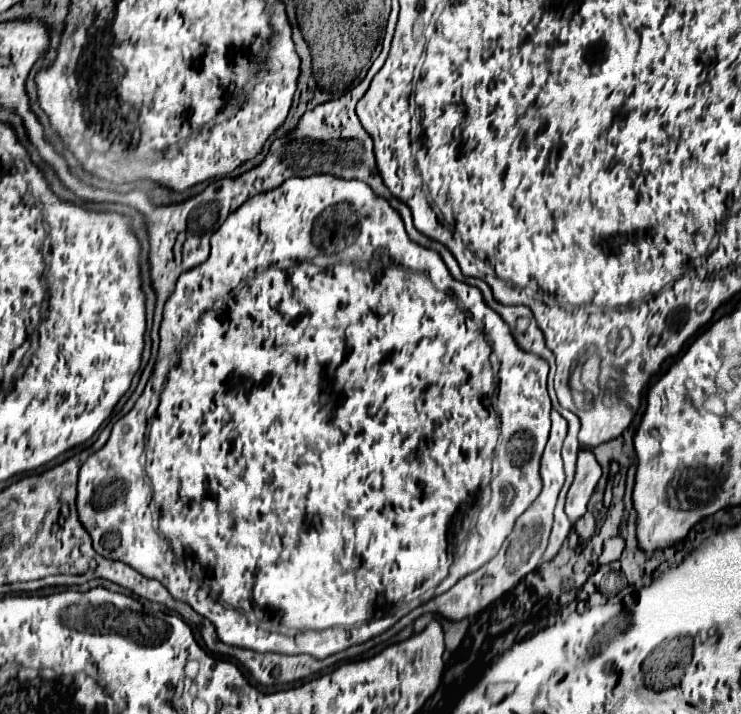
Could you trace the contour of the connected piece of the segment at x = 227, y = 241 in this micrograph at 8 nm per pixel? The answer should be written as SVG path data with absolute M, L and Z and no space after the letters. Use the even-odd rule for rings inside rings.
M314 174L314 176L306 176L306 178L288 178L288 180L286 180L286 182L284 182L284 184L282 184L282 186L278 186L278 188L274 188L274 190L268 190L268 192L262 192L262 194L256 194L256 196L252 196L252 198L250 198L250 200L248 200L248 202L244 202L244 204L242 204L242 206L240 206L240 208L238 208L238 210L236 210L236 212L234 212L234 214L232 214L232 216L230 216L230 218L228 218L228 220L226 220L226 222L224 222L224 224L222 224L222 226L220 226L220 228L218 228L218 230L216 230L216 232L214 232L214 234L212 234L212 238L210 238L210 246L212 246L212 250L210 250L210 258L208 258L208 260L206 260L206 262L204 262L204 264L200 264L200 266L196 266L196 268L192 268L192 270L188 270L188 272L184 272L184 274L182 274L182 276L180 276L180 278L178 278L178 284L176 284L176 290L174 290L174 294L172 294L172 296L170 296L170 298L168 298L168 302L166 302L166 308L164 308L164 322L162 322L162 324L190 324L190 326L194 326L194 334L192 334L192 340L190 340L190 342L188 342L188 344L186 344L186 346L184 346L184 348L182 348L182 350L178 350L178 352L176 352L176 354L174 354L174 356L172 356L172 366L170 366L170 372L168 372L168 376L166 376L166 382L164 382L164 388L162 388L162 392L160 392L160 404L158 404L158 410L156 410L156 414L154 414L154 416L152 416L152 422L150 422L150 434L148 434L148 424L146 424L146 410L144 410L144 406L142 406L142 400L140 400L140 402L136 402L136 406L134 406L134 408L132 408L132 410L130 410L130 412L128 412L128 414L126 414L126 416L122 416L122 418L120 418L120 420L118 420L118 422L116 422L116 424L114 424L114 428L112 428L112 434L110 434L110 440L108 440L108 442L106 442L106 446L104 446L104 448L102 448L102 450L98 450L98 452L94 452L94 454L92 454L92 456L90 456L90 458L88 458L88 460L86 460L86 462L84 462L84 466L82 466L82 468L80 468L80 480L78 480L78 516L80 516L80 522L82 522L82 524L84 524L84 528L86 528L86 530L88 530L88 532L90 532L90 536L92 536L92 544L94 544L94 550L96 550L96 552L98 552L98 554L100 554L100 556L104 556L104 558L112 558L112 560L116 560L116 558L118 558L118 560L120 560L120 562L124 562L124 564L128 564L128 566L132 566L132 568L134 568L134 570L138 570L138 572L140 572L140 574L142 574L142 576L146 576L146 578L156 578L156 580L158 580L158 582L162 582L162 584L164 584L164 586L166 586L166 588L168 588L168 590L170 590L170 594L172 594L172 596L174 596L174 598L176 598L176 600L184 600L184 602L188 602L188 604L192 604L192 608L196 608L196 612L200 612L200 614L202 614L202 616L204 616L204 618L208 618L208 620L212 620L212 624L214 624L214 626L216 626L216 632L218 632L218 636L220 636L220 640L224 640L224 642L226 642L226 644L232 644L232 646L240 646L240 648L250 648L250 650L258 650L258 652L278 652L278 654L310 654L310 656L316 656L316 658L320 658L320 660L322 660L322 658L326 658L326 656L330 656L330 654L336 654L336 652L340 652L340 650L346 650L346 648L350 648L350 646L354 646L354 644L362 644L362 642L366 642L366 640L370 640L370 638L374 638L374 636L378 636L378 634L382 634L382 632L386 632L386 630L388 630L388 628L392 628L392 626L394 626L394 624L396 624L396 622L398 622L398 618L400 618L400 616L405 616L405 615L407 615L407 614L408 614L408 613L409 613L409 612L411 612L411 611L412 611L412 610L414 610L414 609L415 609L415 608L417 608L417 607L418 607L418 606L420 606L420 605L422 605L422 604L424 604L424 603L426 603L426 602L428 602L428 601L429 601L429 600L431 600L431 599L432 599L432 597L433 597L433 598L434 598L434 597L436 597L436 596L438 596L438 595L440 595L440 594L442 594L442 593L444 593L444 592L446 592L446 591L447 591L447 590L448 590L448 588L450 588L450 586L452 586L452 584L454 584L454 582L456 582L456 580L460 580L460 578L464 578L464 576L466 576L466 574L470 574L470 572L474 572L474 570L478 570L478 568L480 568L480 566L484 566L484 564L486 564L486 562L488 562L488 560L492 560L492 558L494 558L494 556L496 556L496 554L498 554L498 550L500 550L500 546L502 546L502 542L504 542L504 540L506 540L506 538L508 538L508 534L510 534L510 532L512 532L512 528L514 528L514 522L516 522L516 518L518 518L518 516L520 516L520 514L522 514L522 512L524 512L524 510L526 510L526 508L528 508L528 506L530 506L530 504L532 504L532 502L534 502L534 500L536 500L536 496L538 496L538 494L540 494L540 488L542 488L542 482L540 482L540 474L538 474L538 468L540 468L540 456L542 456L542 452L544 452L544 446L546 446L546 440L548 440L548 432L550 432L550 396L548 396L548 392L546 392L546 376L548 376L548 362L546 362L546 360L542 360L542 358L540 358L540 356L536 356L536 354L530 354L530 352L524 352L524 350L522 350L522 348L520 348L520 346L518 346L518 344L516 344L516 340L514 340L514 338L512 338L512 334L510 334L510 330L508 330L508 326L506 326L506 324L504 324L504 320L502 320L502 318L500 318L500 316L498 316L498 314L496 314L496 312L494 312L494 310L490 310L490 308L488 308L488 306L486 306L486 304L484 304L484 300L482 300L482 294L480 294L480 290L478 290L478 288L474 288L474 286L468 286L468 284L464 284L464 282L456 282L456 280L454 280L454 278L452 278L452 276L450 276L450 272L448 272L448 268L446 268L446 264L444 264L444 262L442 262L442 258L440 258L440 254L438 254L438 252L432 252L432 250L428 250L428 248L424 248L424 246L420 246L420 244L416 244L416 242L412 242L412 240L410 240L410 238L408 238L408 234L406 234L406 230L404 230L404 222L402 222L402 220L400 220L400 214L398 214L398 212L396 212L396 210L394 210L394 208L392 208L392 206L390 206L390 204L388 204L388 202L386 202L386 200L384 200L384 198L380 198L380 196L376 196L376 194L374 194L374 192L372 192L372 190L370 190L370 188L368 188L368 186L366 186L366 184L364 184L364 182L360 182L360 180L342 180L342 178L334 178L334 176L328 176L328 174ZM492 352L494 352L494 354L496 354L496 358L498 358L498 362L500 362L500 370L498 370L498 390L496 390L496 402L498 402L498 410L492 410L492 408L490 408L490 410L488 410L488 408L486 408L486 396L488 396L488 394L492 394L492 392L494 392L494 390L495 390L495 385L496 385L496 382L497 382L497 379L496 379L496 377L495 377L495 375L494 375L494 374L493 374L493 372L492 372L492 368L491 368L491 363L490 363L490 355L491 355L491 354L492 354ZM500 430L504 430L504 442L506 442L506 446L508 446L508 464L510 464L510 465L508 465L508 468L506 468L506 469L507 469L507 471L510 471L510 472L500 472L500 471L501 471L501 470L502 470L502 469L501 469L501 468L500 468L500 470L499 470L499 468L498 468L498 476L497 476L497 475L495 475L495 473L494 473L494 472L493 472L493 471L492 471L492 478L490 478L490 472L488 472L488 470L490 470L490 468L492 468L492 458L494 458L494 450L496 450L496 444L498 444L498 436L500 436ZM514 440L520 440L520 454L514 454L514 450L512 450L512 448L514 448L514 446L516 446L516 442L514 442ZM144 448L146 448L146 470L144 470L144 466L142 466L142 462L140 462L140 458L142 458L142 454L144 454ZM150 498L152 498L152 500L154 500L154 506L156 506L156 512L158 512L158 516L160 516L160 532L162 532L162 534L164 534L164 536L162 536L162 534L158 534L158 532L156 532L156 530L154 530L154 528L152 528L152 512L150 512ZM174 562L176 562L176 564L178 564L178 566L184 566L184 568L186 568L186 570L188 570L188 572L180 572L180 570L176 570L176 568L174 568ZM256 610L258 610L258 612L260 612L260 622L264 622L264 624L260 624L260 622L258 622L258 620L254 620L254 622L250 622L250 620L248 620L248 616L246 616L246 614L248 614L248 612L256 612Z

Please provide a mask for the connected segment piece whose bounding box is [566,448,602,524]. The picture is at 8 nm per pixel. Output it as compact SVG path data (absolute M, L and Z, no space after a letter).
M582 448L578 452L576 476L574 476L574 482L566 496L566 514L572 520L572 524L586 512L586 504L588 504L600 476L602 476L602 470L600 470L596 456L590 450Z

